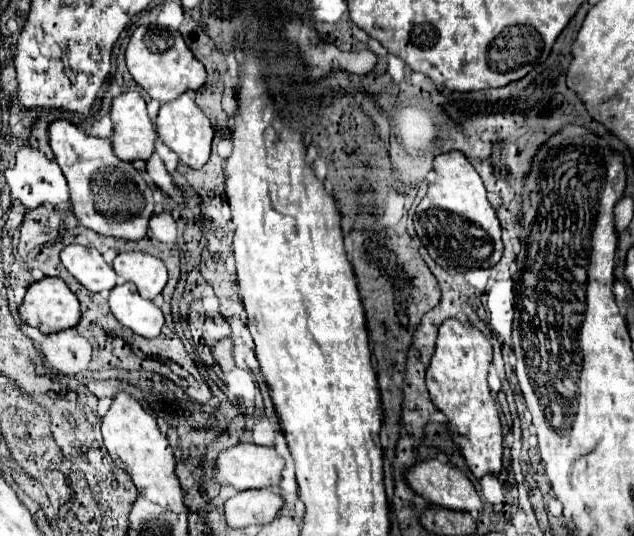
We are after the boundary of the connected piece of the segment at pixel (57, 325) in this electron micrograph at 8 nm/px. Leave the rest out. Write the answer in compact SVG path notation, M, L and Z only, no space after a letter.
M42 278L28 286L18 314L24 324L38 328L42 334L54 334L80 322L80 304L64 280Z

